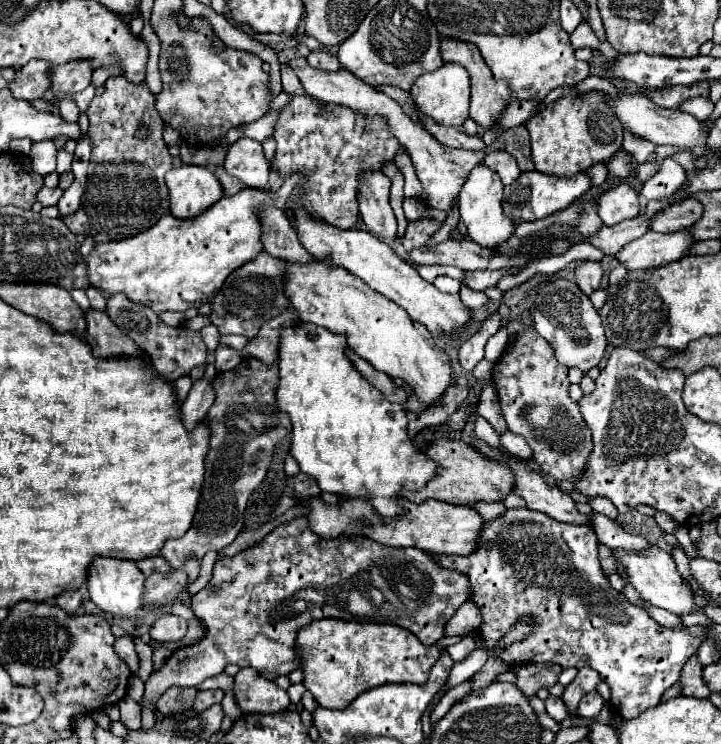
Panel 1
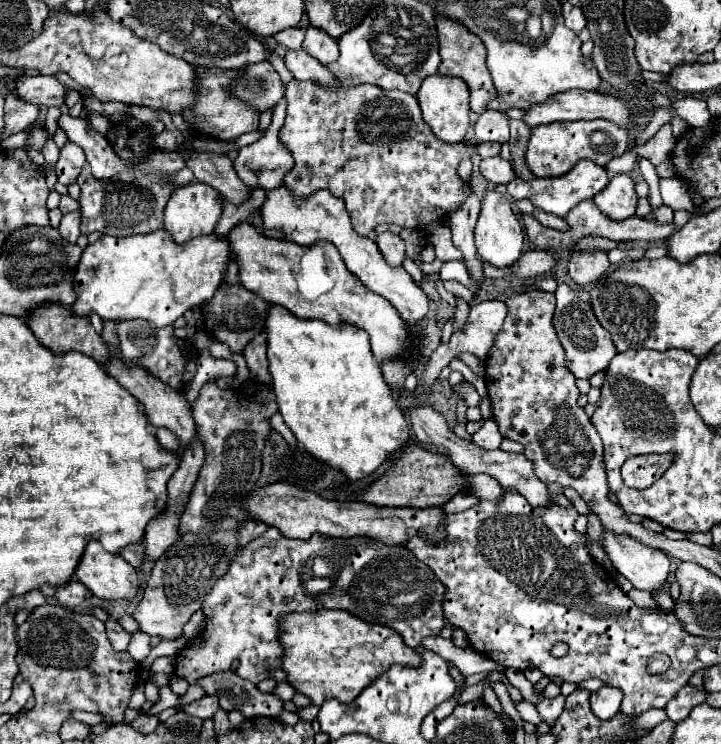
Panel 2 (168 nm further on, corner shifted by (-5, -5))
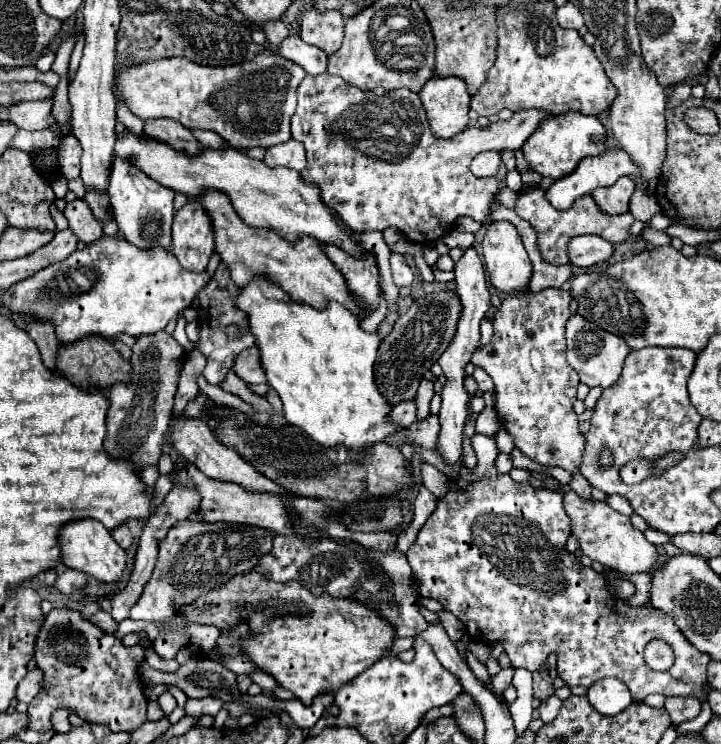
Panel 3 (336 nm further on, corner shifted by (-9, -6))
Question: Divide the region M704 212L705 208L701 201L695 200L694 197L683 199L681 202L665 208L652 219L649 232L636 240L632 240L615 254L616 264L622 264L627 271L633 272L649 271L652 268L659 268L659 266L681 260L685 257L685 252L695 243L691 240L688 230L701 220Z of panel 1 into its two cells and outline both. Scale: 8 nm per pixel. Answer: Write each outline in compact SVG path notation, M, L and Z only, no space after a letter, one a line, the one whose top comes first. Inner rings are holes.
M694 197L683 199L677 204L665 208L652 219L650 229L656 233L680 232L689 230L694 224L701 220L705 208L701 201Z
M650 229L644 236L623 246L615 254L615 260L629 272L649 271L681 260L694 243L687 229L673 233L656 233Z

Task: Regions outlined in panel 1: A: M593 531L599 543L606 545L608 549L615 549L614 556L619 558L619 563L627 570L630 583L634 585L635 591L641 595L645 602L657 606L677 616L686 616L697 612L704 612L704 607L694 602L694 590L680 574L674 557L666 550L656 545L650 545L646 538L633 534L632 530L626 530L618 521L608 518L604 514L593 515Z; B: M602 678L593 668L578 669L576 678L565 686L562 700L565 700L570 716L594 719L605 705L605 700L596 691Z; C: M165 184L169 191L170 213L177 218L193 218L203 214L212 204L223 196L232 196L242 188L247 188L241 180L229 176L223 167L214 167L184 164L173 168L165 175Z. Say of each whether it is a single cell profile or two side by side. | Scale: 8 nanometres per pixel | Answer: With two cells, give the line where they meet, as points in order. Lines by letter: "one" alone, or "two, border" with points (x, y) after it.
A: two, border (651, 545), (639, 550), (615, 549)
B: two, border (595, 691), (590, 690), (577, 703), (575, 715)
C: two, border (213, 168), (214, 174), (225, 194)

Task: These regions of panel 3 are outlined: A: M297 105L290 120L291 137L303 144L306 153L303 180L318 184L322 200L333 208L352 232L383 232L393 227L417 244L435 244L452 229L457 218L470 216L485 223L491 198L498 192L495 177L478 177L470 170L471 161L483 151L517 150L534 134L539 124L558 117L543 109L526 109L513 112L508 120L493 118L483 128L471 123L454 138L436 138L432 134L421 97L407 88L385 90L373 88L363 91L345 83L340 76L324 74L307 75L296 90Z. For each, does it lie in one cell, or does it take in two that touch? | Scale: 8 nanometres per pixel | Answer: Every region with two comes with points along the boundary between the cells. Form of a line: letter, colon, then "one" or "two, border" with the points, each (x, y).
A: one

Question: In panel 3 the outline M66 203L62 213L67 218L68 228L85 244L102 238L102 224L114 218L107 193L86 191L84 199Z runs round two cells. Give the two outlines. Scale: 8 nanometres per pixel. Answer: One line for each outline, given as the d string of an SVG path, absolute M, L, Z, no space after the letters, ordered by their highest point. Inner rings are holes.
M86 191L84 196L93 217L100 223L105 223L113 219L112 209L110 204L110 196L107 193L100 193L97 191Z
M84 199L73 200L73 202L66 202L63 214L68 221L68 228L79 237L79 241L85 244L96 242L97 239L102 238L102 223L97 221L87 202Z

